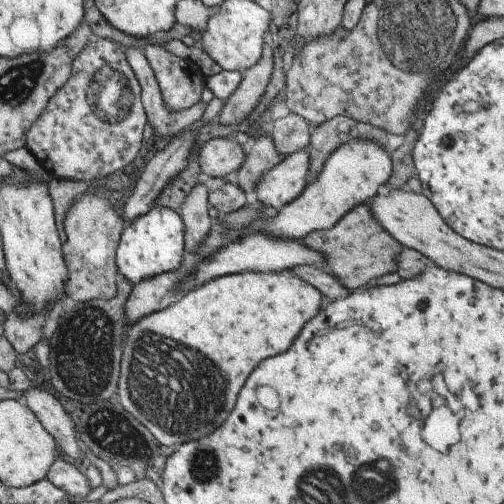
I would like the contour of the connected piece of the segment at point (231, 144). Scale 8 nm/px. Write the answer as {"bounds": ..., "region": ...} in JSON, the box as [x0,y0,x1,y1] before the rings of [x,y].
{"bounds":[198,137,248,176],"region":[[[229,137],[212,138],[198,152],[198,164],[204,175],[228,176],[244,166],[248,147]]]}

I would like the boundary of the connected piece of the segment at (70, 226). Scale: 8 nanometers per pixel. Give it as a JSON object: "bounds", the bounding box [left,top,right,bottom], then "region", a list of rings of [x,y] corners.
{"bounds":[63,191,124,302],"region":[[[89,191],[74,200],[72,210],[68,210],[64,218],[66,242],[63,244],[63,258],[70,278],[64,282],[65,296],[76,302],[91,300],[110,300],[114,298],[118,288],[118,269],[116,254],[124,220],[110,208],[108,200]]]}

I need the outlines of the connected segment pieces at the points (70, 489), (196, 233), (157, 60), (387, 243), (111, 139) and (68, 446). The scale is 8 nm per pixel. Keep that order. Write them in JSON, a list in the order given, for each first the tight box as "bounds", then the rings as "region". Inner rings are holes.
[{"bounds":[45,455,92,498],"region":[[[58,455],[45,478],[48,478],[54,486],[58,486],[70,496],[85,498],[92,492],[92,488],[86,477],[86,472],[81,472],[77,467]]]},{"bounds":[178,184,214,254],"region":[[[199,184],[190,192],[184,204],[178,210],[184,222],[186,253],[192,254],[204,242],[204,238],[211,234],[214,219],[208,213],[209,188],[206,184]]]},{"bounds":[143,45,205,110],"region":[[[148,45],[144,48],[143,53],[155,72],[166,108],[170,108],[170,110],[184,110],[200,102],[202,92],[204,92],[205,75],[202,74],[196,63],[188,58],[181,59],[167,52],[161,46]]]},{"bounds":[303,203,402,290],"region":[[[368,203],[352,207],[330,230],[314,231],[303,240],[305,246],[310,246],[324,254],[326,265],[336,280],[348,290],[362,288],[373,283],[384,274],[396,273],[396,258],[402,252],[402,244],[390,236],[374,217]]]},{"bounds":[25,38,147,186],"region":[[[93,38],[72,64],[70,80],[48,100],[48,106],[27,132],[25,147],[40,166],[56,178],[85,182],[88,186],[99,179],[117,177],[128,164],[138,164],[142,138],[147,123],[141,101],[141,86],[126,60],[124,48],[105,38]]]},{"bounds":[22,387,82,461],"region":[[[37,387],[24,390],[22,396],[22,401],[30,407],[42,426],[54,438],[60,454],[68,454],[70,458],[76,458],[80,461],[82,451],[76,442],[75,422],[64,410],[62,403],[48,391]]]}]

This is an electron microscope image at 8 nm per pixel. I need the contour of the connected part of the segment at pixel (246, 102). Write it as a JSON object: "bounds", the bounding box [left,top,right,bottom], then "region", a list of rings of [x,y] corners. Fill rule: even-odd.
{"bounds":[218,40,273,124],"region":[[[267,40],[260,60],[246,70],[240,86],[224,101],[218,117],[220,124],[239,124],[255,110],[268,86],[272,67],[273,50]]]}

